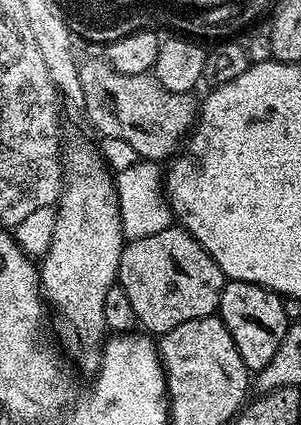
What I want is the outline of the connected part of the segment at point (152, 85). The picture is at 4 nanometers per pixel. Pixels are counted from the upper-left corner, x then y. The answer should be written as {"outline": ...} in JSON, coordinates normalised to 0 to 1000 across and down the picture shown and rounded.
{"outline":[[[322,136],[322,141],[276,141],[262,144],[262,188],[272,212],[272,254],[292,271],[292,282],[329,308],[329,318],[362,320],[365,325],[405,325],[425,341],[435,341],[435,351],[452,353],[468,379],[515,379],[545,381],[545,374],[581,369],[591,351],[615,336],[618,322],[635,313],[651,278],[658,271],[658,235],[648,235],[648,224],[638,216],[581,216],[578,212],[551,212],[551,202],[538,202],[518,191],[515,176],[505,174],[405,174],[392,165],[379,165],[359,153],[359,144],[342,136]]]}

